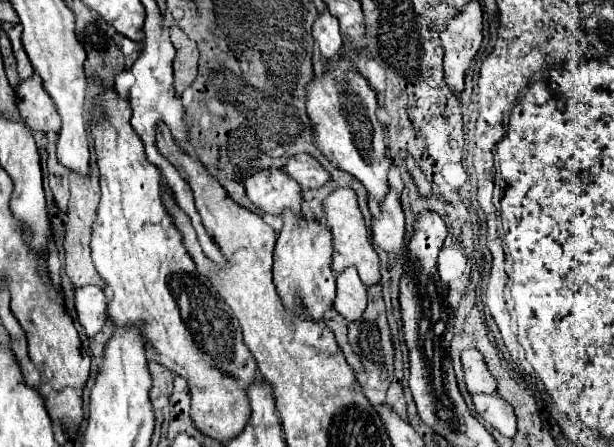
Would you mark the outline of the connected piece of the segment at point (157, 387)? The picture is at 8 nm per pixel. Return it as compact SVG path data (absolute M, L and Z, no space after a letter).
M148 363L148 371L152 375L152 389L150 389L150 399L156 399L160 395L168 397L172 393L172 371L168 371L164 365L158 363Z

